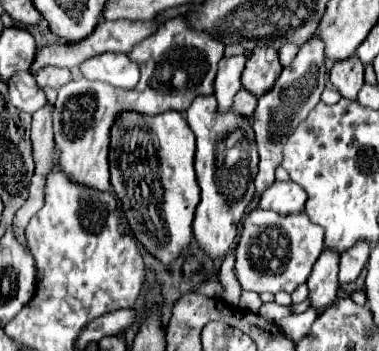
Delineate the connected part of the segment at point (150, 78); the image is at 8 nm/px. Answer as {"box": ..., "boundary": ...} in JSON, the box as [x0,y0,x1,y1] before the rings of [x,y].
{"box":[52,16,224,190],"boundary":[[[180,16],[166,22],[162,30],[146,38],[146,42],[134,46],[128,54],[140,64],[140,82],[134,90],[118,90],[86,78],[78,78],[62,86],[52,114],[58,150],[56,166],[70,178],[70,182],[80,182],[80,186],[90,186],[94,190],[110,190],[108,132],[116,114],[122,110],[136,110],[150,116],[166,110],[186,112],[194,98],[212,94],[222,52],[224,46],[220,42],[212,40],[208,34],[194,32]]]}

